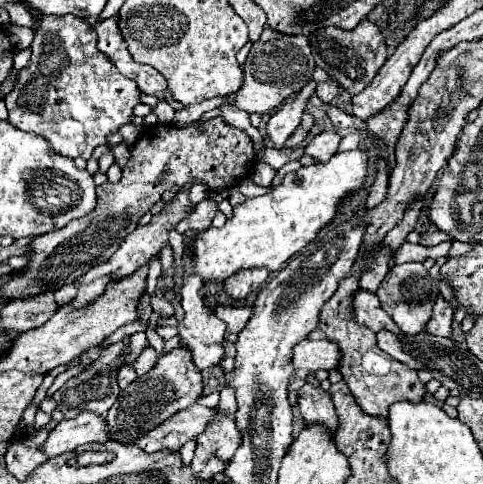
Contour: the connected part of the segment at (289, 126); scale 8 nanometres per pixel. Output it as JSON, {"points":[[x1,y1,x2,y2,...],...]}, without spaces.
{"points":[[310,80,300,92,294,102,284,104,278,112,274,112,266,124,266,136,274,144,274,148,282,148,286,138,296,130,300,124,300,118,304,114,304,104,310,98,310,94,316,90,316,80]]}

